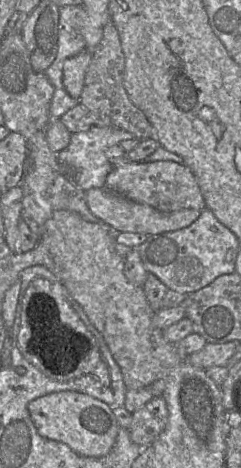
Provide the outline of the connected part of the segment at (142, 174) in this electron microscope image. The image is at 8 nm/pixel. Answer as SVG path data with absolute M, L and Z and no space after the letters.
M120 145L108 148L106 156L113 165L112 171L106 178L105 187L108 190L162 212L188 208L201 211L206 208L201 189L188 166L170 160L132 162Z

